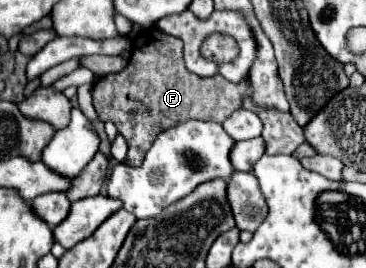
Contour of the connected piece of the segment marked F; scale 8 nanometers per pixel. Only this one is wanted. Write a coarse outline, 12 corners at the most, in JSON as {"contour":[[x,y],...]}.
{"contour":[[138,35],[130,63],[94,83],[102,121],[142,165],[156,135],[222,123],[250,83],[188,71],[182,41]]}

